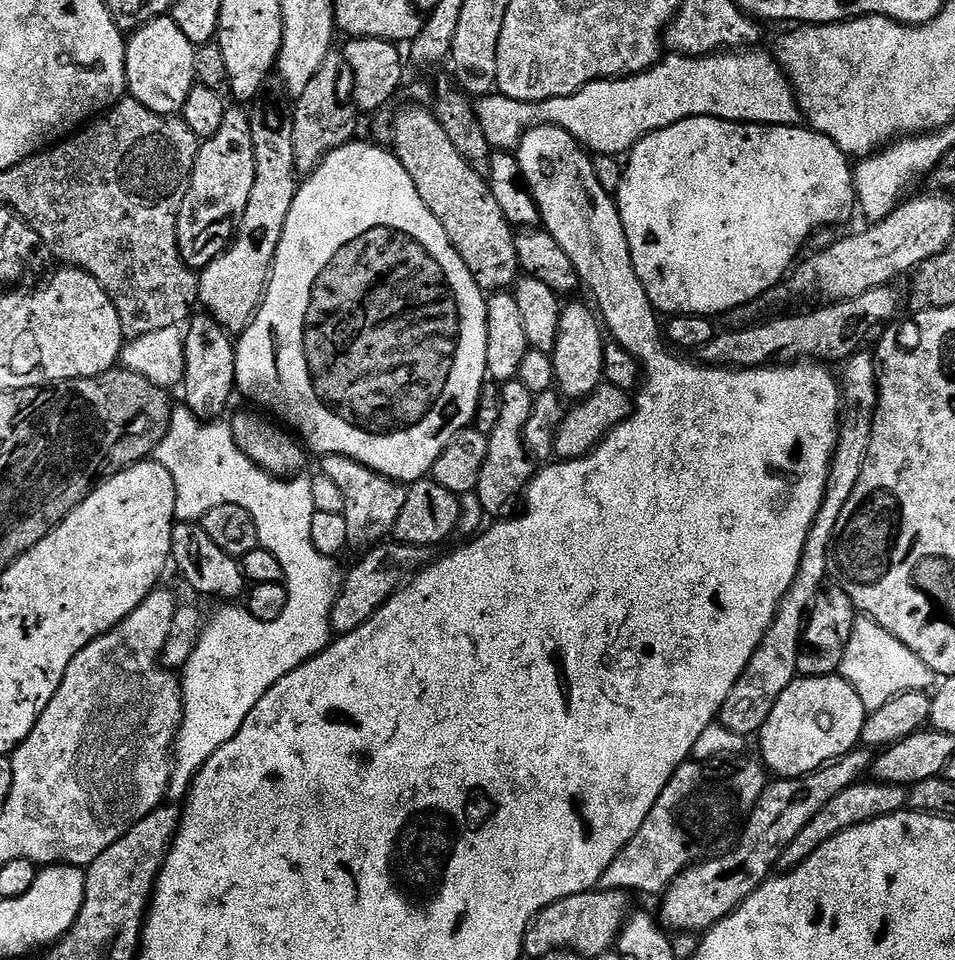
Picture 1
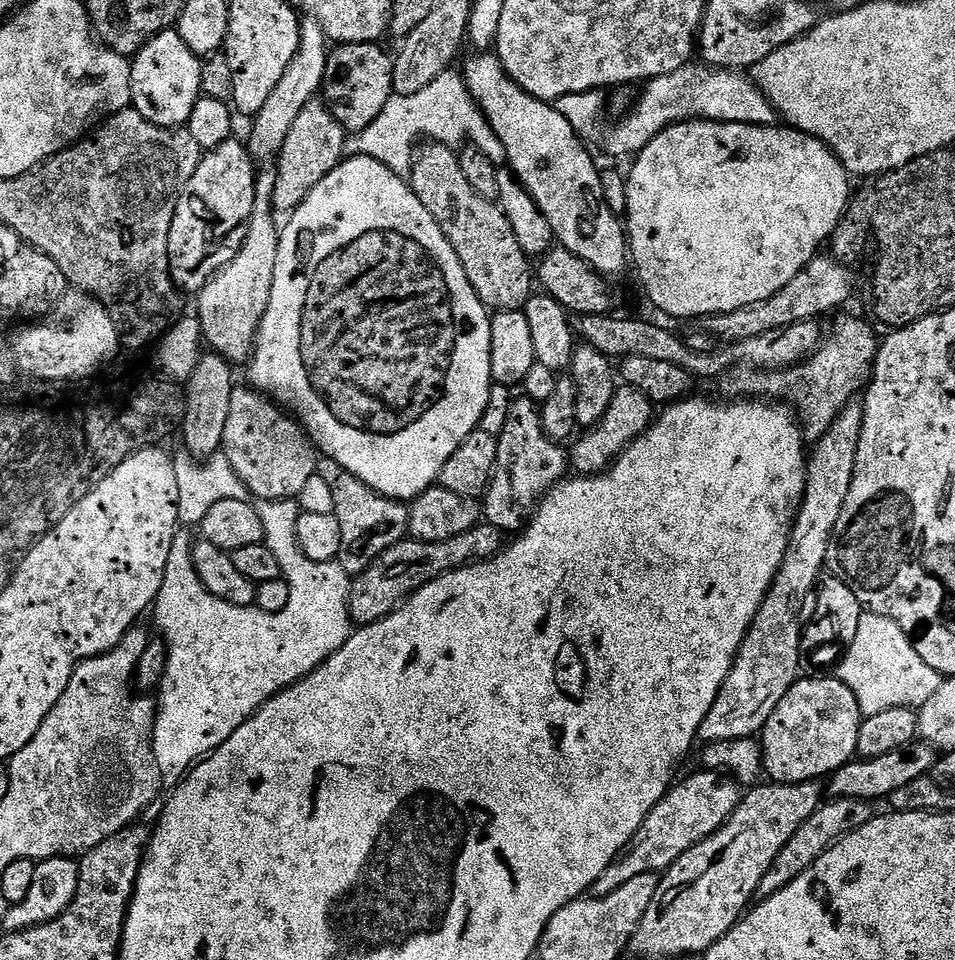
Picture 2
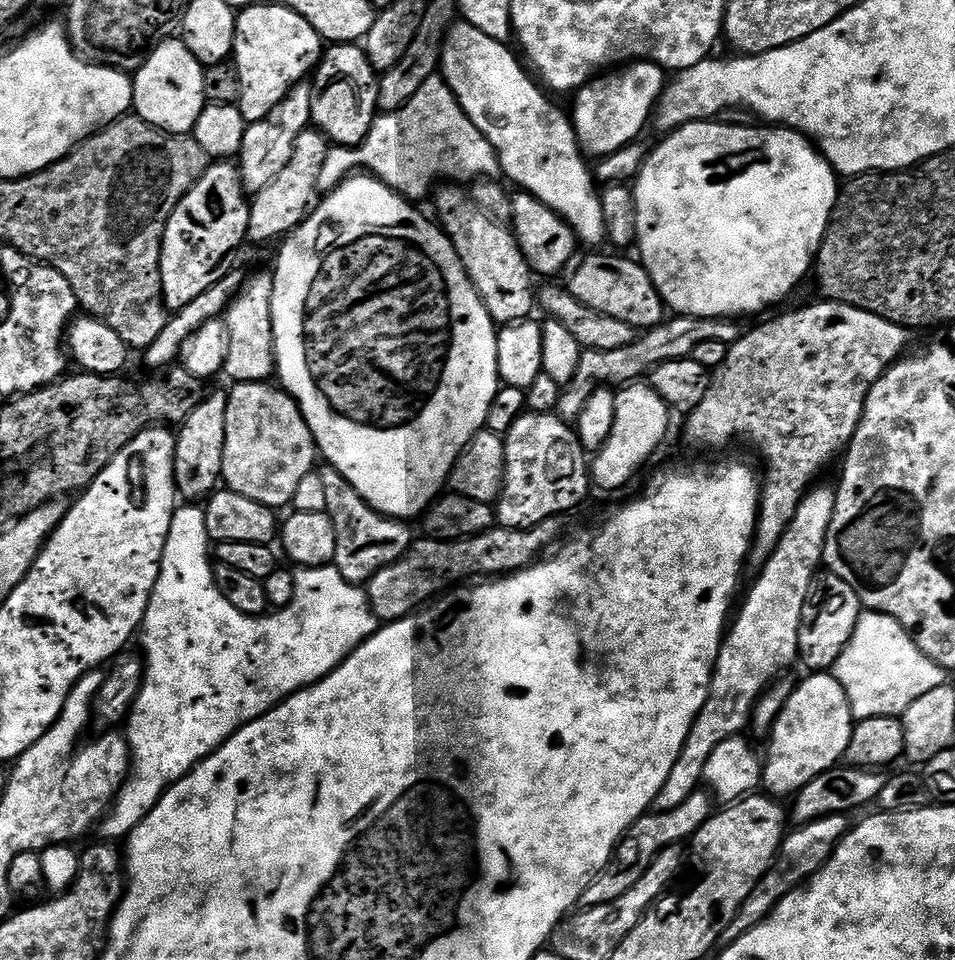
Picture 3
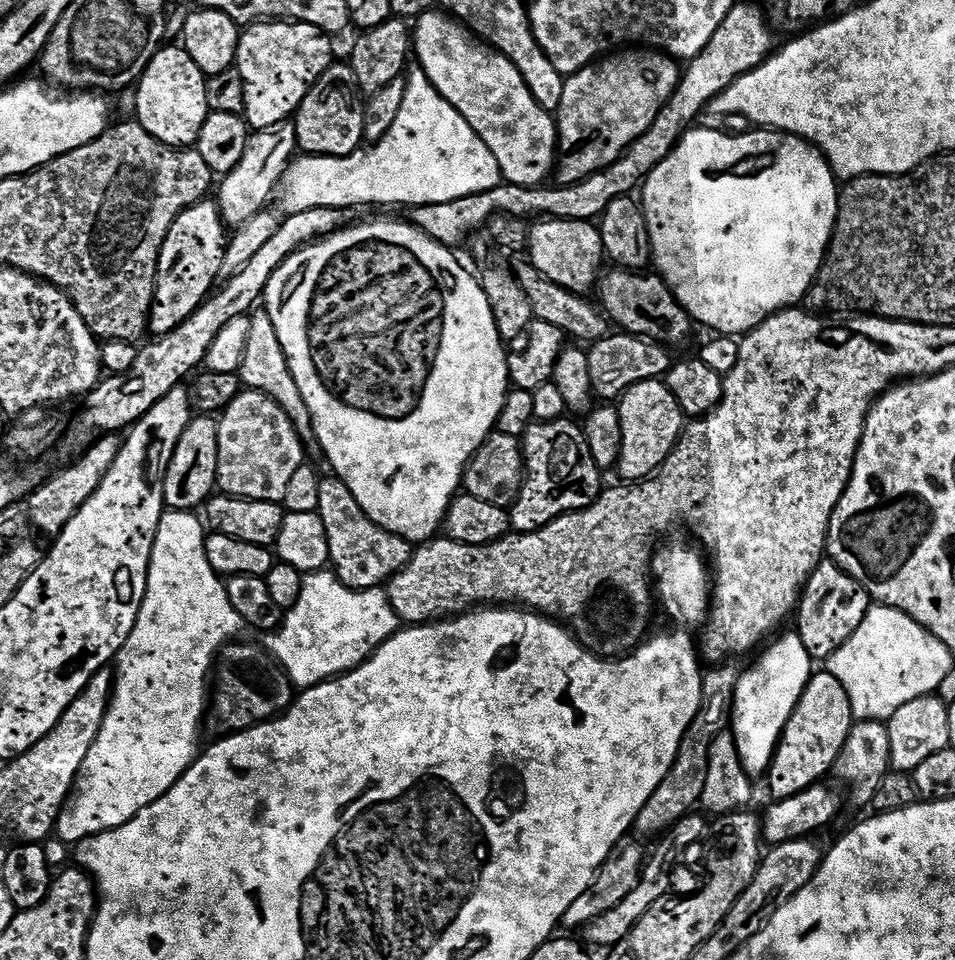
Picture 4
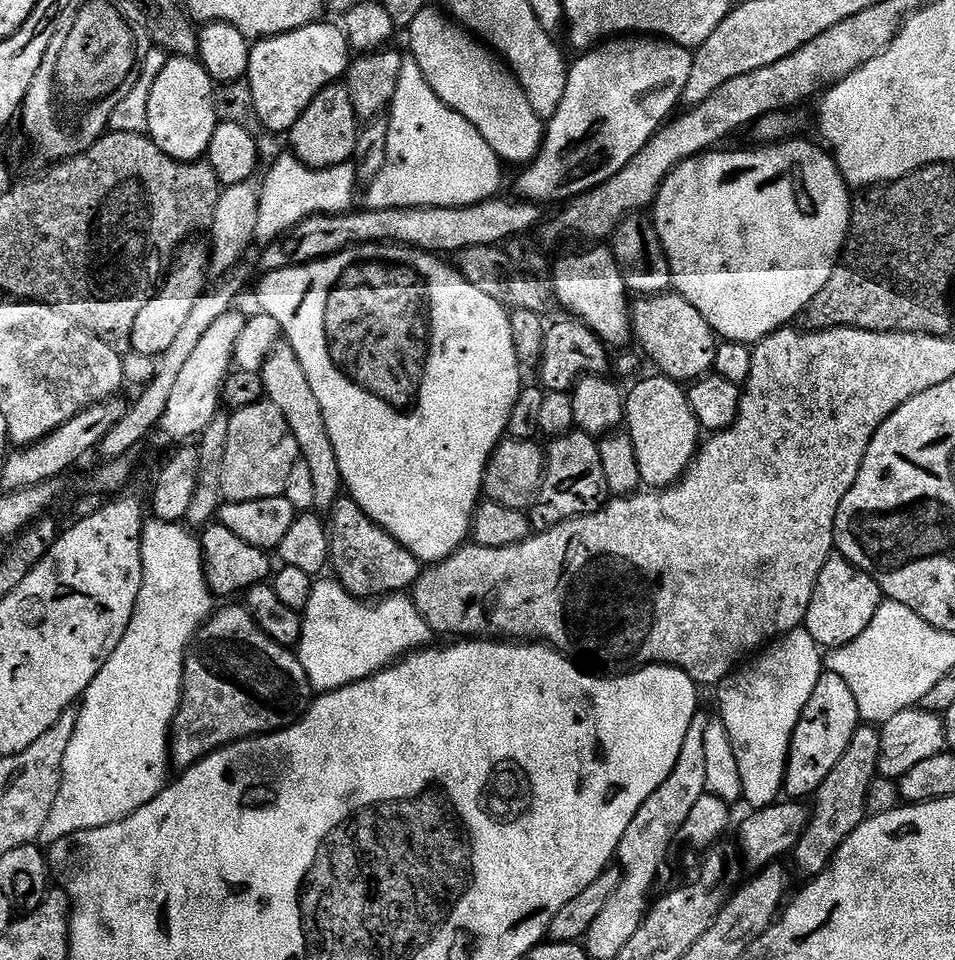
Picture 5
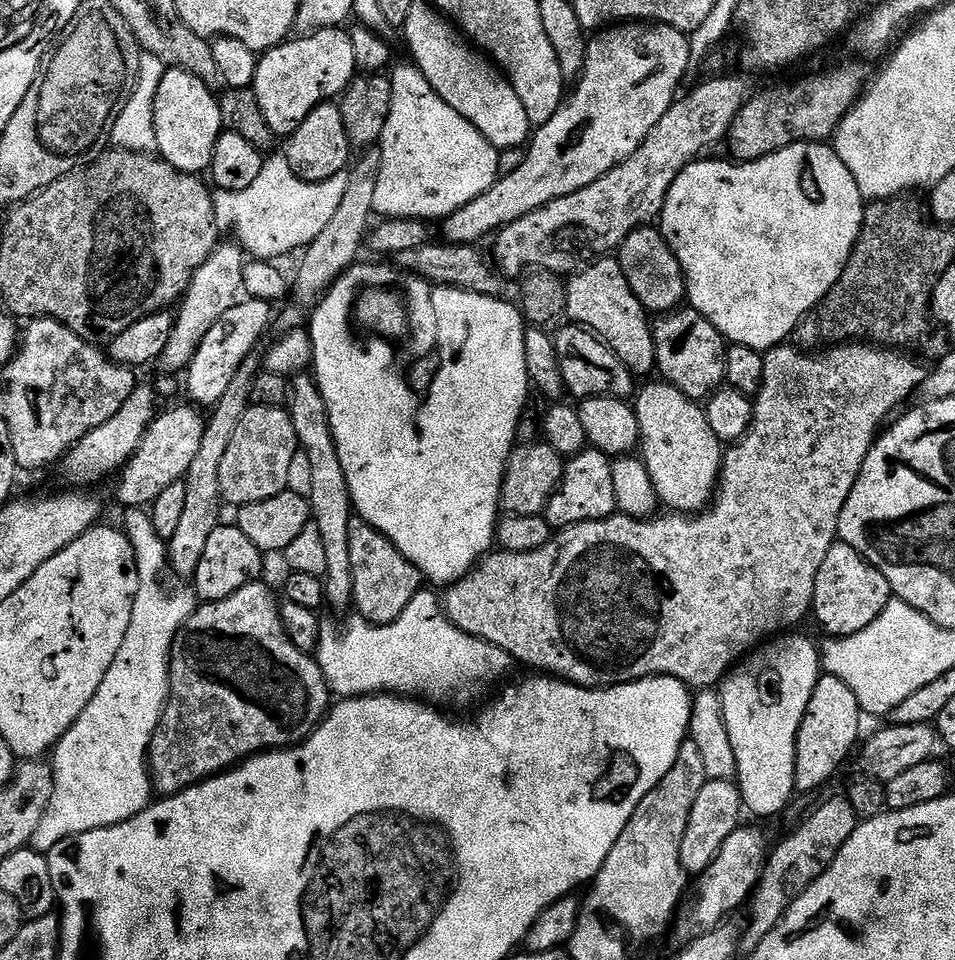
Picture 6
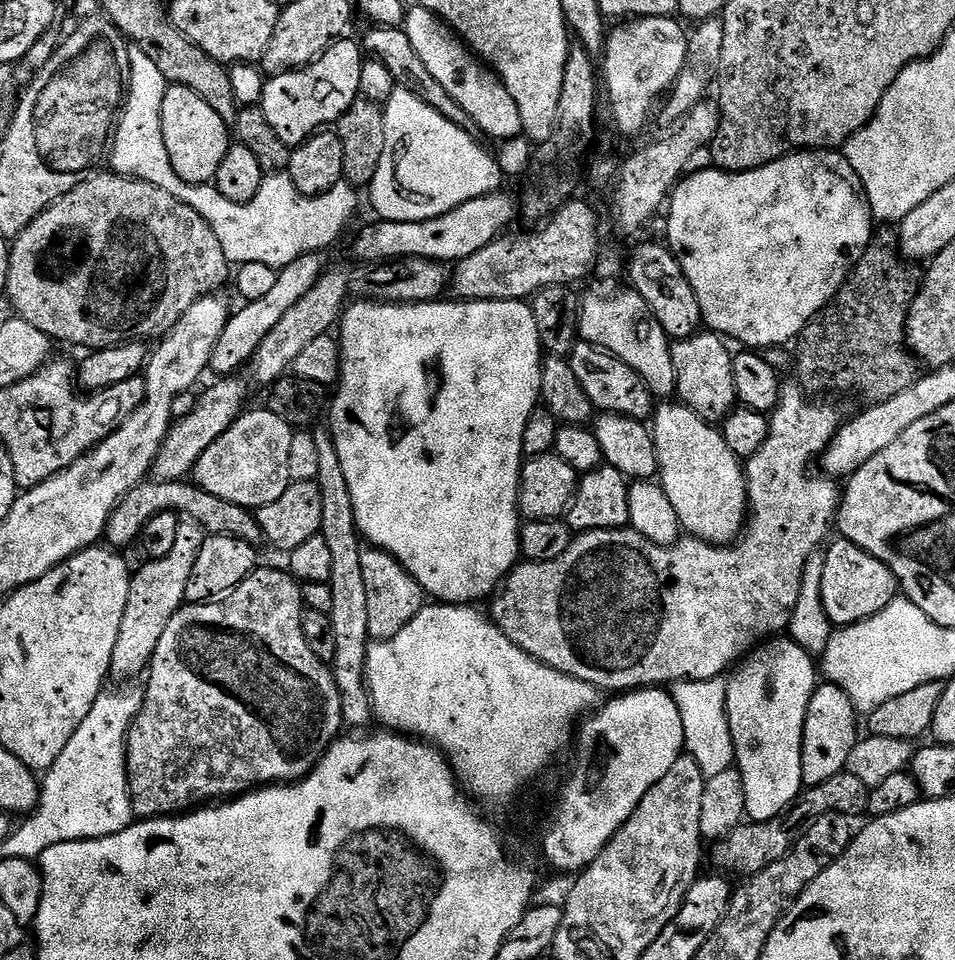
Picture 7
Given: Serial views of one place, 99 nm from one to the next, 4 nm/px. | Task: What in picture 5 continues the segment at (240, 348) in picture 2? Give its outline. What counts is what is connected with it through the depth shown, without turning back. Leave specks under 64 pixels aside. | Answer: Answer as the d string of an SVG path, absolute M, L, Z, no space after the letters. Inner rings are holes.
M281 342L272 351L259 373L260 380L264 383L267 403L282 410L282 418L286 418L286 426L290 426L290 434L294 434L294 442L298 442L300 459L306 462L306 466L310 466L316 508L331 509L342 496L338 454L334 454L334 442L330 442L330 434L326 430L326 418L322 418L322 406L318 406L318 398L310 386L310 378L306 378L306 370L302 370L302 362L298 362L298 354L294 354L291 344Z

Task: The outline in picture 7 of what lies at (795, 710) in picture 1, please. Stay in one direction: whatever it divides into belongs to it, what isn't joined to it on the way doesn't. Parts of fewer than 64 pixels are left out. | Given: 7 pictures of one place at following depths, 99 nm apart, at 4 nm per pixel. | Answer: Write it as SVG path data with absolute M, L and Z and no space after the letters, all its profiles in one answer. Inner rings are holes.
M821 683L816 688L809 700L809 706L806 710L804 733L801 742L801 758L802 758L802 778L804 779L804 788L813 788L828 779L834 778L838 773L845 771L850 758L850 750L854 750L858 739L856 733L856 719L858 713L852 699L846 695L837 684Z

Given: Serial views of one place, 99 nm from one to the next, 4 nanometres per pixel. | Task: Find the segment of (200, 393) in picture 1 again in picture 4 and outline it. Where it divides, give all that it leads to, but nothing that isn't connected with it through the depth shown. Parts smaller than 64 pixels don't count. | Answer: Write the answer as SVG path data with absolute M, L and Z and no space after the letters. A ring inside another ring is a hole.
M197 415L186 426L182 438L178 438L178 446L174 450L174 458L168 460L168 468L164 472L164 507L174 512L195 513L203 509L217 491L216 475L218 474L218 430L219 423L211 415Z

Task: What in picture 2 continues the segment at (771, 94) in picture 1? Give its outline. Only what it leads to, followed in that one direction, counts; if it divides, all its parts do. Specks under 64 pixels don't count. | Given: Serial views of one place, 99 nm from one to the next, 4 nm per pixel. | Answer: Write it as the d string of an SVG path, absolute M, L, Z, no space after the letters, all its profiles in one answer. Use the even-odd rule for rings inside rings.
M690 62L670 74L647 81L643 88L644 93L641 94L640 101L637 104L635 101L631 105L630 111L624 114L629 114L629 116L622 117L617 124L612 124L609 128L600 128L600 123L604 120L604 104L606 108L606 100L600 97L603 95L599 91L579 92L578 94L564 96L561 100L555 101L554 107L566 117L570 122L570 126L574 126L577 136L581 138L597 136L600 139L601 146L610 155L628 156L627 158L635 157L655 136L673 124L699 118L701 120L718 120L721 124L767 124L770 126L776 120L775 108L765 97L764 91L757 86L756 81L752 79L751 75L745 74L740 70L713 70L703 63ZM444 71L416 94L392 95L386 102L382 114L378 114L378 118L374 118L374 122L370 122L366 130L351 137L351 151L382 162L395 176L402 177L407 177L411 173L414 153L423 140L449 146L469 144L480 150L490 162L497 166L503 165L508 155L498 134L472 99L471 92L464 85L463 75L459 71L454 71Z

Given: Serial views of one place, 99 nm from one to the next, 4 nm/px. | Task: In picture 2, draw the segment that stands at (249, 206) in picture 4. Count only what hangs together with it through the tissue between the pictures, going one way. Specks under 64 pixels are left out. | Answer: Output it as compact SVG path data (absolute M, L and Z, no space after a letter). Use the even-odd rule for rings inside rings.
M311 18L305 19L300 25L300 45L290 66L286 66L286 74L282 74L282 82L274 86L274 94L266 98L266 106L262 106L262 110L251 121L252 133L246 136L246 143L253 161L261 162L260 160L268 160L271 156L272 159L279 157L286 142L286 134L290 134L290 126L294 126L294 118L298 118L302 106L317 99L316 91L325 87L329 51L330 41L320 23Z

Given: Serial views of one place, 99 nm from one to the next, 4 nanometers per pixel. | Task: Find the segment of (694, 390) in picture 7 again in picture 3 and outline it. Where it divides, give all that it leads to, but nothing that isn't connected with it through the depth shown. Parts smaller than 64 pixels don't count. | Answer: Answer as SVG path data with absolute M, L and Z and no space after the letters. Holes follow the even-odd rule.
M624 254L612 255L616 256L588 256L584 261L581 259L571 269L572 277L566 281L568 292L590 306L590 310L598 310L598 314L610 314L610 318L618 318L618 322L626 322L626 326L637 330L656 328L664 323L665 302L644 265L635 259L627 260Z

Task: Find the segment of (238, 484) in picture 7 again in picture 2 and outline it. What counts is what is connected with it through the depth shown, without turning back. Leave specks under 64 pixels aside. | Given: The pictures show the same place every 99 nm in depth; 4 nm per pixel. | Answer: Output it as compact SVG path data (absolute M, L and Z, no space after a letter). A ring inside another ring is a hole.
M233 387L230 394L230 415L226 417L226 434L222 455L234 466L238 478L261 497L261 501L290 500L299 497L302 486L318 472L318 449L303 424L293 418L281 405L273 402L265 393L251 387Z

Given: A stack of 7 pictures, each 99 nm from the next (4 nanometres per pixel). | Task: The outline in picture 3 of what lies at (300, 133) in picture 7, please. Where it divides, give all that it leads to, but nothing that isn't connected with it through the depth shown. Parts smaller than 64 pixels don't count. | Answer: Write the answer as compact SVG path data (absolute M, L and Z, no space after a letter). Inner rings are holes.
M257 2L237 15L232 56L240 79L238 107L248 124L266 118L296 85L305 83L315 73L322 55L320 44L322 37L302 14L275 2Z

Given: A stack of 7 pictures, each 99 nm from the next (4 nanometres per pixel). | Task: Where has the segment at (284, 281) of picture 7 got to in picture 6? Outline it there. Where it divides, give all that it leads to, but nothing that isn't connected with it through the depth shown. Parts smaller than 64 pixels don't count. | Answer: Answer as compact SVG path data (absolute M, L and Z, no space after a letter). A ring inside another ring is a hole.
M255 298L241 299L214 326L210 326L210 334L202 338L199 348L196 349L194 358L186 369L186 396L193 405L201 406L207 404L213 406L222 398L228 389L230 382L234 379L234 374L242 366L248 356L253 355L257 350L256 343L264 336L264 331L270 328L274 320L273 305L266 300Z

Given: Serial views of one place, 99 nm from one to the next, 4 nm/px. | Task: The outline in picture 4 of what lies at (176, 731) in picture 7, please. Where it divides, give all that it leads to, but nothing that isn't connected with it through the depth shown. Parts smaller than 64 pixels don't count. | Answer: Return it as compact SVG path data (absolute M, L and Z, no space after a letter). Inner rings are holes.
M240 643L225 644L214 668L214 695L210 700L210 724L212 720L213 726L220 731L220 734L245 732L247 728L253 728L256 724L262 724L265 720L271 720L287 712L294 703L292 680L284 673L283 666L273 658L271 652L265 650L261 645L260 649L256 644Z

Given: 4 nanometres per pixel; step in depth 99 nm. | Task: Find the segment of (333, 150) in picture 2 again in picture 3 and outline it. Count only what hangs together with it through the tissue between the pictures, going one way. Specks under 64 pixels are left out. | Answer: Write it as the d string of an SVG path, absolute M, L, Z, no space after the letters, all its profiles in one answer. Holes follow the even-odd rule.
M309 126L302 134L298 134L298 142L294 142L294 154L290 154L290 162L286 162L282 174L278 174L278 178L274 178L270 186L251 197L248 227L248 240L251 243L264 244L267 240L276 239L279 241L303 222L317 199L318 178L322 174L322 166L329 151L328 137L315 127Z

